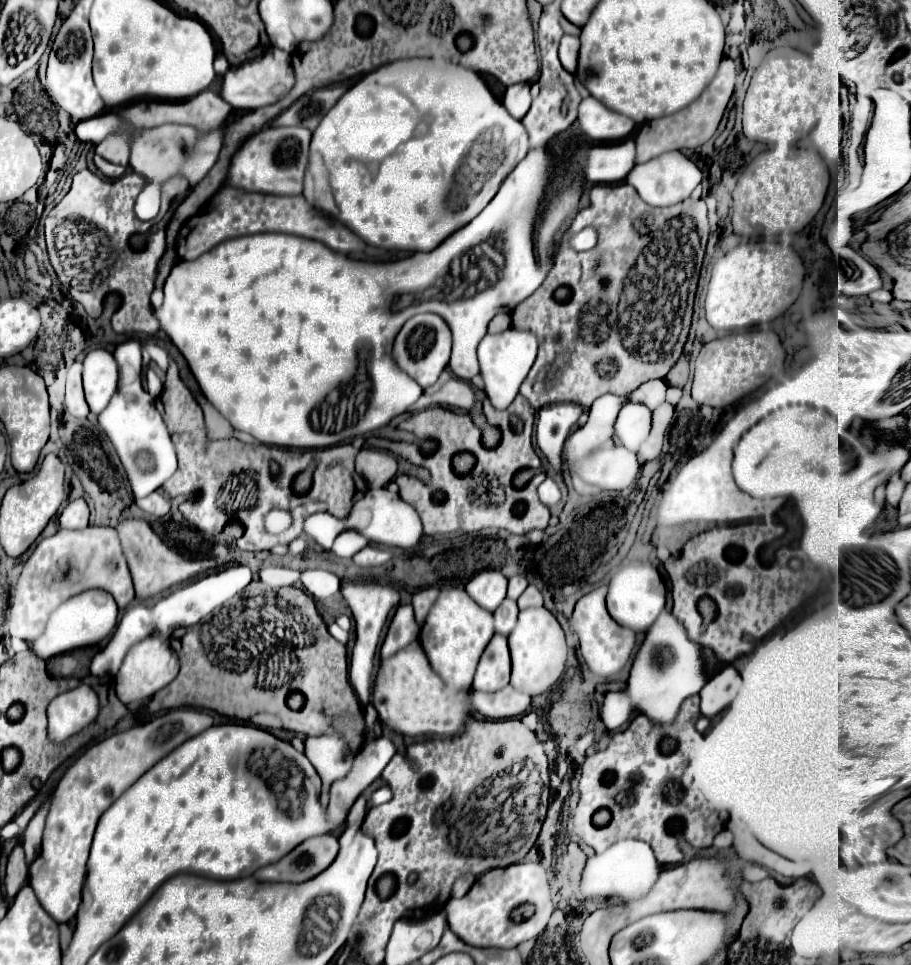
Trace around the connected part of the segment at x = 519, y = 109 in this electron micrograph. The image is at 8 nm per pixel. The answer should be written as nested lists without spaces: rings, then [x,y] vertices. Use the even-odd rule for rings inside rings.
[[[529,83],[514,84],[504,94],[504,108],[518,120],[525,116],[531,106],[530,86]]]

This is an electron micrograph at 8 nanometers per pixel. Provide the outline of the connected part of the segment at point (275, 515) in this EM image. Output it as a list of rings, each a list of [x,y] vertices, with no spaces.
[[[272,510],[264,518],[264,528],[268,534],[280,534],[292,526],[292,514],[286,510]]]

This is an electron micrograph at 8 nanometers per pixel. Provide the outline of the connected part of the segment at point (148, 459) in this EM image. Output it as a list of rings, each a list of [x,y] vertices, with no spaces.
[[[134,338],[122,342],[114,350],[113,355],[120,368],[118,392],[112,396],[110,404],[106,406],[104,410],[106,416],[98,414],[98,424],[102,426],[112,446],[116,448],[116,454],[120,456],[134,498],[144,498],[154,490],[158,490],[176,472],[176,452],[170,434],[164,426],[164,420],[154,406],[154,398],[142,387],[142,367],[140,367],[142,352],[138,352],[138,348],[142,348],[142,342]]]

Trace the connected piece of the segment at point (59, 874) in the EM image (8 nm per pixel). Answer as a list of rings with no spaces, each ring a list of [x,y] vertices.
[[[192,708],[170,710],[144,726],[134,726],[90,746],[60,778],[50,806],[42,852],[30,866],[30,886],[42,908],[56,922],[70,922],[82,900],[86,860],[102,812],[168,752],[212,726],[212,716]]]

